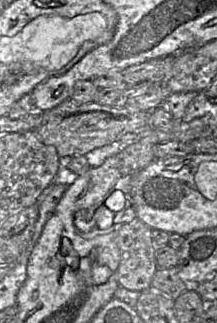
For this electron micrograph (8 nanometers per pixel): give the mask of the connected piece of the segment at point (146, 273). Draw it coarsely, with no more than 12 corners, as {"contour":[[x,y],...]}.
{"contour":[[138,218],[121,225],[119,285],[151,287],[158,270],[152,228]]}

